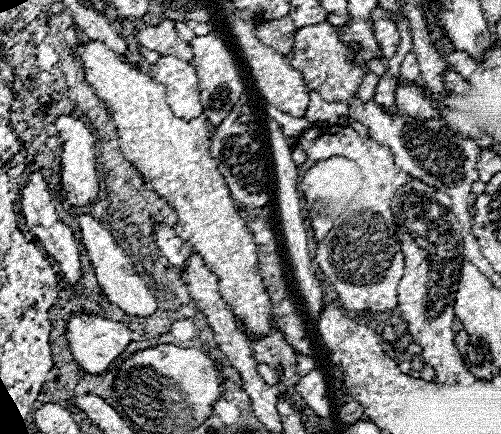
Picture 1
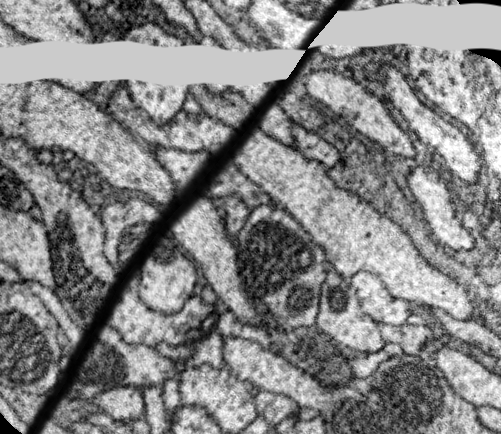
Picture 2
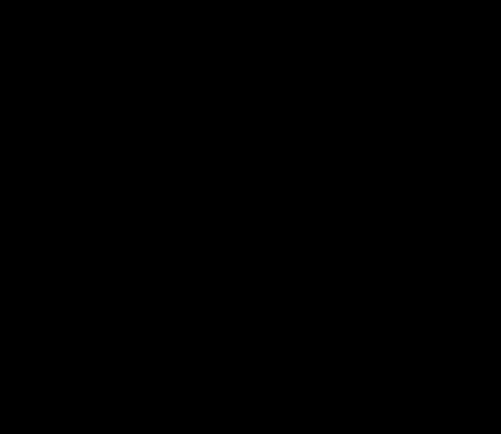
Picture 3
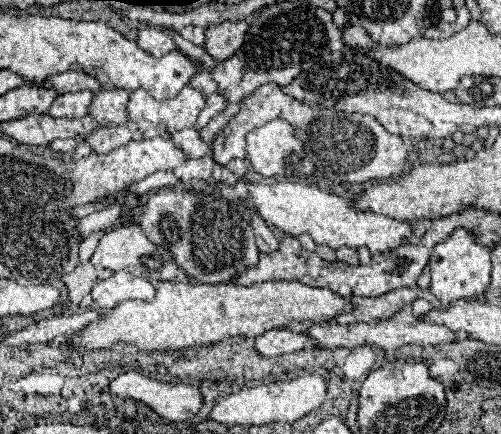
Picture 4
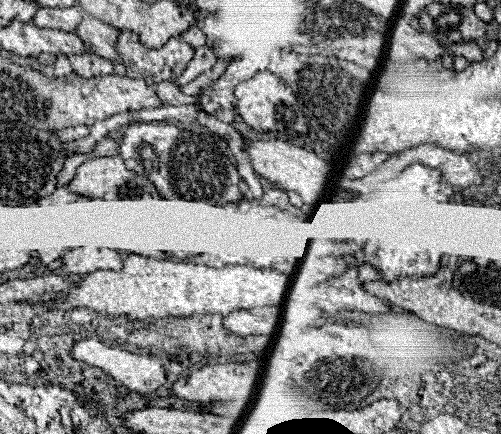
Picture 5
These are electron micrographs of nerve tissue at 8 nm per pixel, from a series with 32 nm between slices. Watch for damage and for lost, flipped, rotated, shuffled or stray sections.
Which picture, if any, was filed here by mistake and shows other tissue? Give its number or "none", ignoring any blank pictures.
none

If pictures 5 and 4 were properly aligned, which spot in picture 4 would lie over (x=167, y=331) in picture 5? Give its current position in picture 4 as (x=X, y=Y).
(x=205, y=356)

